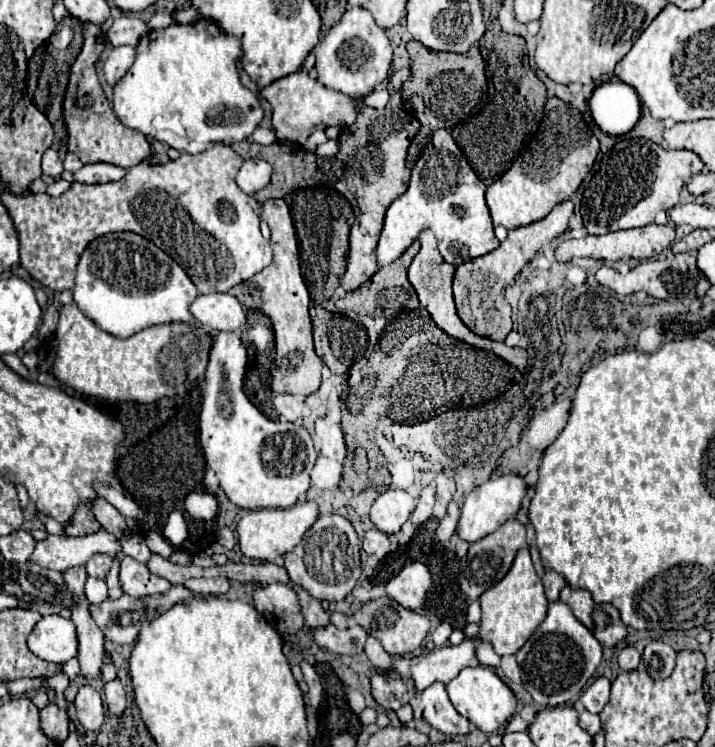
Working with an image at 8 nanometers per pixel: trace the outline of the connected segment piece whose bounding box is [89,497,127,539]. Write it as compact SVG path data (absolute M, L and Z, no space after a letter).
M95 497L89 501L89 507L93 509L93 515L97 517L97 521L101 523L101 527L113 535L117 535L119 539L125 535L127 531L127 525L125 525L125 519L123 515L113 507L109 505L105 499L101 497Z

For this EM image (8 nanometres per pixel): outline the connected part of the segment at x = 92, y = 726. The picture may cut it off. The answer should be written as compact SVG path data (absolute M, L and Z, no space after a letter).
M83 685L75 697L75 709L77 709L77 719L87 731L99 731L103 725L103 701L101 695L91 687Z

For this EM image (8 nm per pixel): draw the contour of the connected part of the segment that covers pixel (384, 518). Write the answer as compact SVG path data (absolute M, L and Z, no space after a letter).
M387 489L381 493L371 507L373 525L385 535L393 535L411 517L417 507L417 499L401 489Z

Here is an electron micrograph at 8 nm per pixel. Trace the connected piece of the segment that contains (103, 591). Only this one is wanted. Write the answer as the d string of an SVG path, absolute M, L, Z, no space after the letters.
M87 577L85 597L87 597L91 603L101 603L101 601L107 597L107 585L105 585L105 581L99 579L99 577Z

